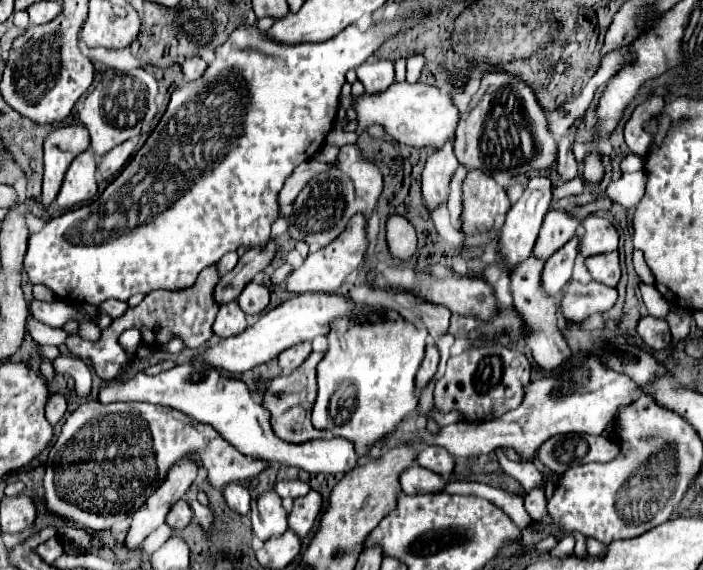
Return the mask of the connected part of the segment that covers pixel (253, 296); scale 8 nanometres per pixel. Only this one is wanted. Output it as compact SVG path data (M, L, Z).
M250 281L238 297L238 303L246 315L258 315L270 303L270 289L262 283Z

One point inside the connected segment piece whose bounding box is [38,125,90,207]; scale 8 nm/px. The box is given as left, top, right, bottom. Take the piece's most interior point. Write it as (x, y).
(63, 145)

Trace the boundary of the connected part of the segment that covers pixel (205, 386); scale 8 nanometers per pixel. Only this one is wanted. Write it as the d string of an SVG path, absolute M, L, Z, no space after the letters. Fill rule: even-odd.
M191 364L176 365L170 371L158 373L154 377L146 373L136 373L128 381L114 381L108 383L98 393L100 403L114 403L114 401L146 401L154 405L164 405L178 409L186 415L192 415L200 423L212 425L226 441L230 441L240 453L252 455L256 459L264 459L268 463L286 463L308 473L348 473L356 467L360 455L354 451L354 445L342 437L324 437L312 439L304 443L286 443L278 439L270 429L270 415L268 411L250 395L248 387L238 381L230 379L220 371L207 371L202 373ZM200 373L203 378L192 383L191 375Z

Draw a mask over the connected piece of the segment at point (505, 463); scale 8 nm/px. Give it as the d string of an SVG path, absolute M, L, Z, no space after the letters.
M501 447L497 448L495 453L498 459L502 458L502 462L498 463L504 473L521 483L525 492L541 484L543 476L532 462L522 463L510 461L504 455Z

